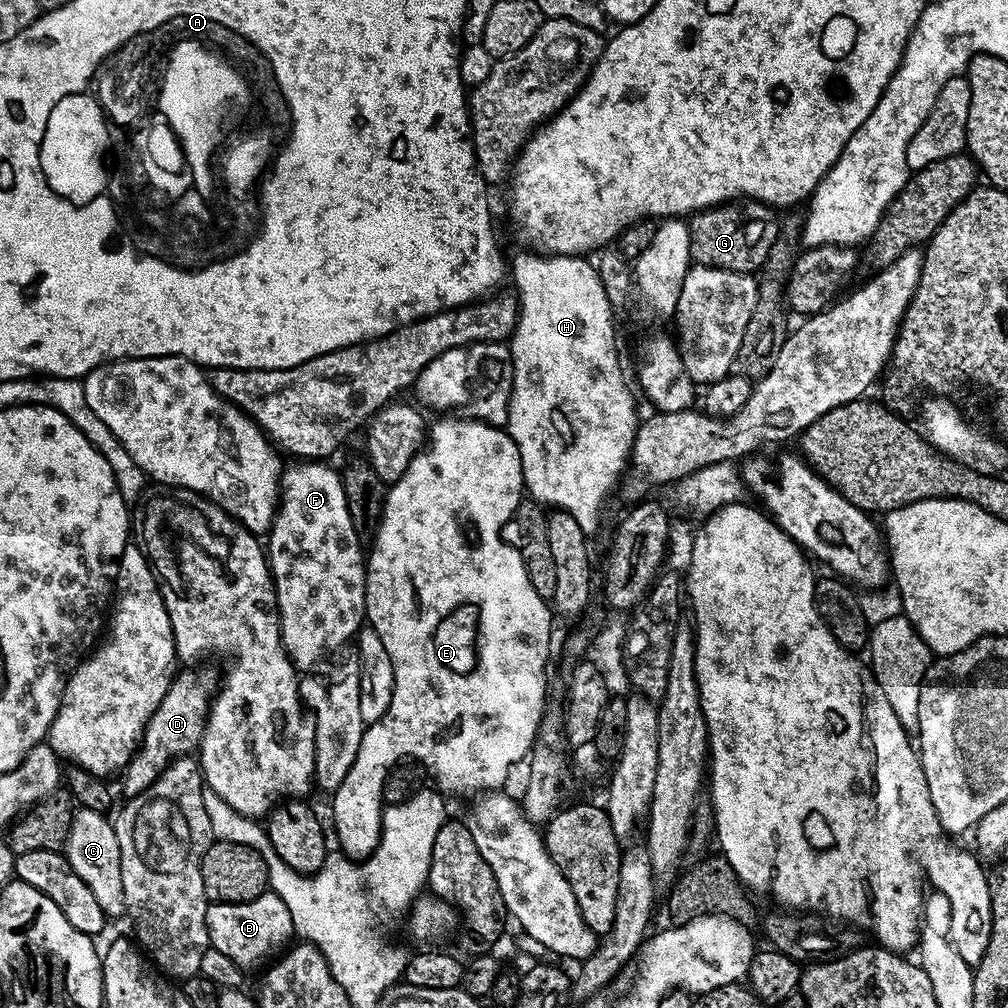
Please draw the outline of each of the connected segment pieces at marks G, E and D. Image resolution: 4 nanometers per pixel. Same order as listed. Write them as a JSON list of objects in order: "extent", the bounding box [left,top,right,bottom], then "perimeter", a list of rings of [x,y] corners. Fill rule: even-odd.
[{"extent":[687,198,780,274],"perimeter":[[[747,198],[719,204],[717,208],[704,208],[687,221],[687,226],[693,265],[749,274],[763,269],[766,254],[770,254],[770,246],[774,246],[780,233],[777,209]]]},{"extent":[330,418,554,862],"perimeter":[[[440,418],[436,425],[431,425],[430,428],[430,443],[422,451],[420,451],[414,459],[408,464],[406,474],[402,474],[402,478],[398,478],[398,482],[394,482],[387,489],[384,498],[384,509],[380,515],[380,525],[376,527],[374,535],[371,537],[372,552],[367,553],[366,556],[366,571],[364,577],[366,578],[366,620],[371,628],[378,630],[378,638],[382,638],[382,646],[386,646],[386,654],[390,654],[390,662],[394,662],[394,698],[390,698],[390,710],[386,710],[386,714],[382,714],[382,718],[378,718],[378,722],[367,725],[362,734],[362,746],[358,746],[358,758],[354,758],[354,766],[350,766],[350,770],[346,774],[346,778],[342,778],[342,786],[338,786],[338,790],[331,793],[330,800],[332,800],[332,824],[336,827],[336,840],[339,851],[346,856],[351,856],[353,860],[360,862],[372,855],[372,851],[378,846],[380,841],[380,813],[384,811],[386,805],[384,803],[384,779],[389,774],[389,769],[384,768],[384,764],[391,765],[393,763],[392,756],[404,756],[400,758],[407,758],[409,761],[417,762],[421,760],[422,763],[428,767],[427,775],[433,776],[436,779],[435,787],[441,793],[452,796],[468,796],[473,794],[483,794],[493,790],[500,790],[505,787],[504,783],[508,780],[508,775],[512,772],[512,767],[523,761],[525,757],[531,753],[534,745],[538,740],[538,733],[540,731],[540,724],[544,720],[546,705],[544,699],[548,696],[548,655],[552,652],[552,616],[554,617],[553,609],[550,607],[549,601],[544,600],[539,594],[538,590],[534,590],[534,586],[530,586],[530,578],[526,566],[520,557],[520,549],[515,543],[507,544],[506,541],[500,537],[500,531],[504,528],[504,523],[511,521],[516,515],[516,507],[520,505],[522,493],[525,491],[524,475],[522,474],[522,458],[518,454],[518,446],[508,435],[503,427],[495,424],[486,424],[479,420],[466,420],[463,418]]]},{"extent":[122,668,218,797],"perimeter":[[[200,668],[196,673],[181,671],[166,690],[166,698],[148,719],[144,736],[140,739],[132,761],[122,773],[125,797],[137,796],[164,773],[164,769],[177,758],[195,753],[208,725],[208,709],[218,691],[218,676],[212,668]],[[181,675],[181,676],[180,676]]]}]

